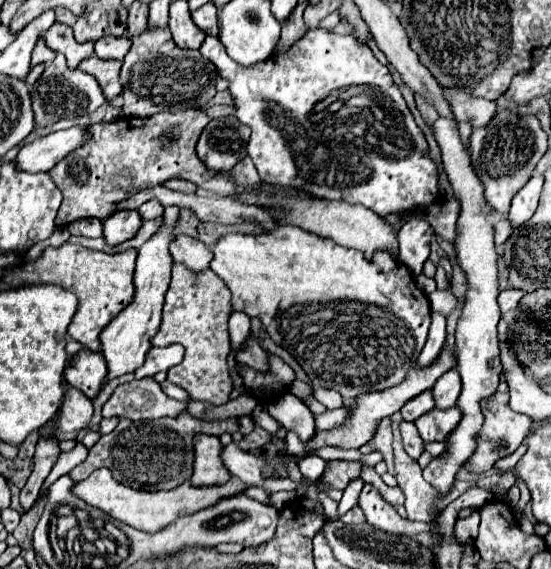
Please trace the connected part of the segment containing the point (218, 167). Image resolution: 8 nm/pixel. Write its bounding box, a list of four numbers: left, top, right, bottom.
[197,117,251,173]

